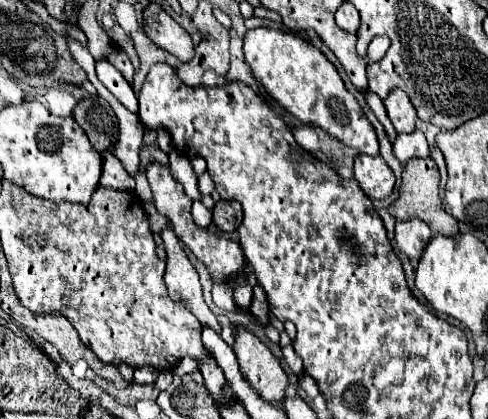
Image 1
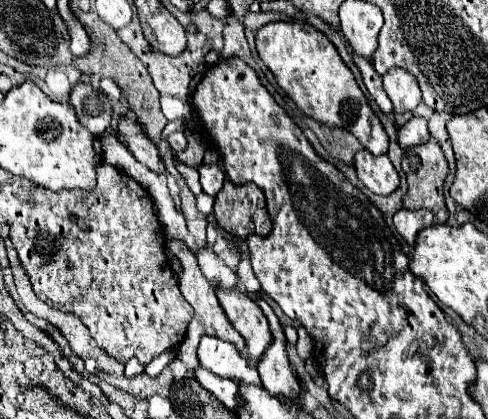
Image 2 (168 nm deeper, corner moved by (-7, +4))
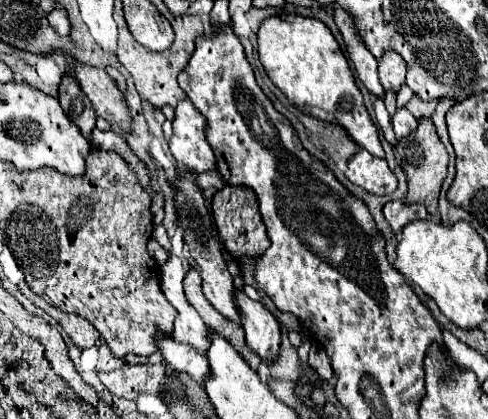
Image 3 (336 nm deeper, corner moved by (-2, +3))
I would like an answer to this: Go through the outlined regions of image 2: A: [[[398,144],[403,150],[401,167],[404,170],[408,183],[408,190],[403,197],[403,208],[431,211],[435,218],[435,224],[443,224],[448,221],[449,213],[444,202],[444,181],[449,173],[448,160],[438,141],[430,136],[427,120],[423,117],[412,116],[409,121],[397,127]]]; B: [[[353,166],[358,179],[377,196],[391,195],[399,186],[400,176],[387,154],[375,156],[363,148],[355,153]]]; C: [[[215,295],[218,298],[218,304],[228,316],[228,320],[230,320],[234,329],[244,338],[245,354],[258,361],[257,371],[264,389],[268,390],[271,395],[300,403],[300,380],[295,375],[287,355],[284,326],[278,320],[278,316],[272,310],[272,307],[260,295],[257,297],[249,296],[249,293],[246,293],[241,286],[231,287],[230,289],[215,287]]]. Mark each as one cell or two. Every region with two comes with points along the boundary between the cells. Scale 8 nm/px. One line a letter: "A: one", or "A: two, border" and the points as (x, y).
A: two, border (430, 136), (426, 141), (408, 146), (403, 150)
B: one
C: two, border (255, 297), (253, 299), (267, 319), (271, 332), (271, 342), (257, 360)

